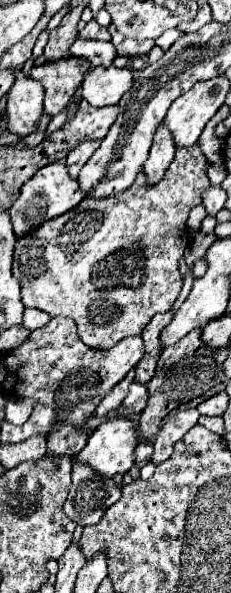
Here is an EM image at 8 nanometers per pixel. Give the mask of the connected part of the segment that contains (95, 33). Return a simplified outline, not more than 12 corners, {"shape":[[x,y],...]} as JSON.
{"shape":[[96,19],[86,23],[78,33],[80,39],[110,41],[106,27],[100,27]]}

